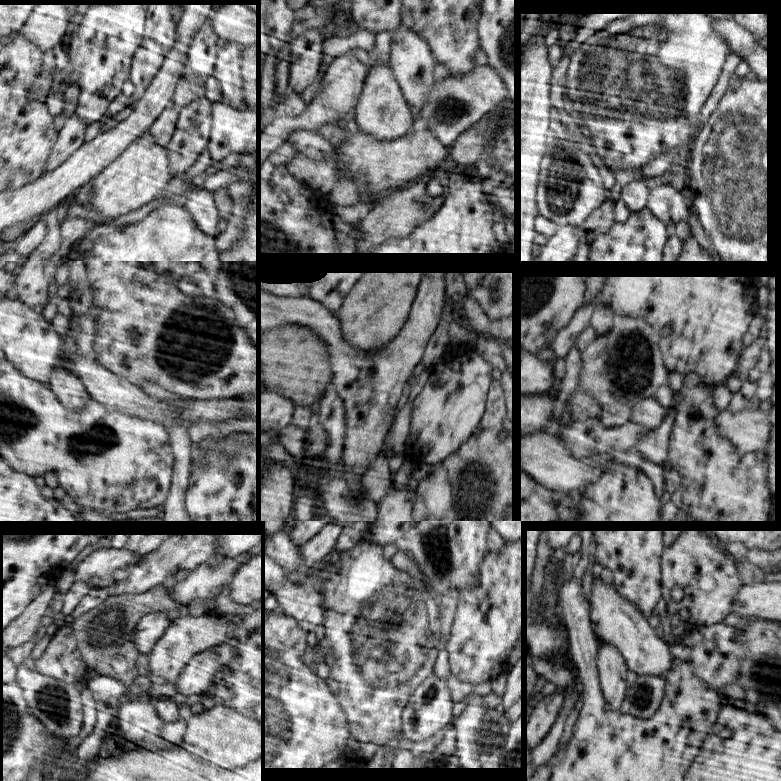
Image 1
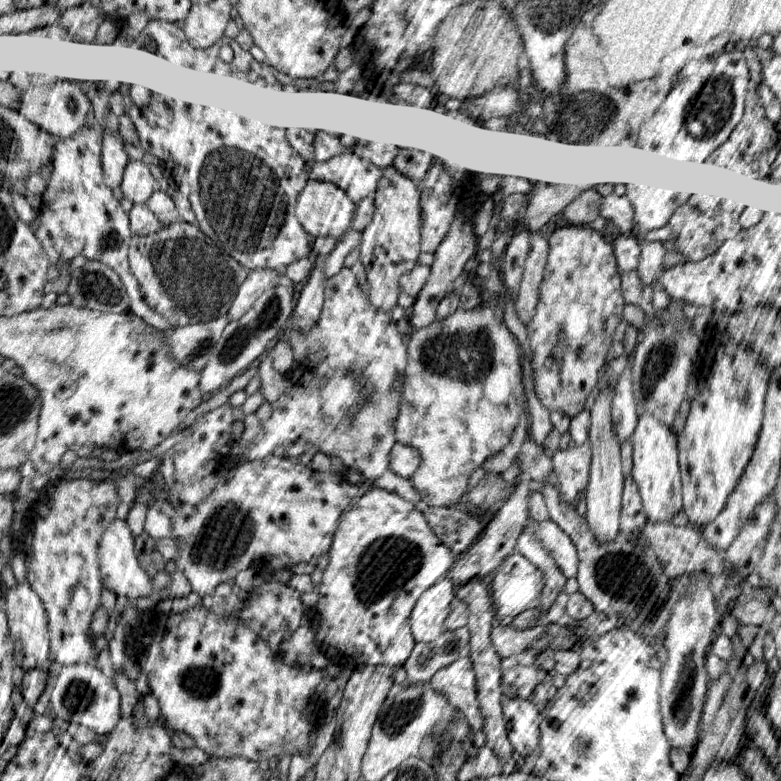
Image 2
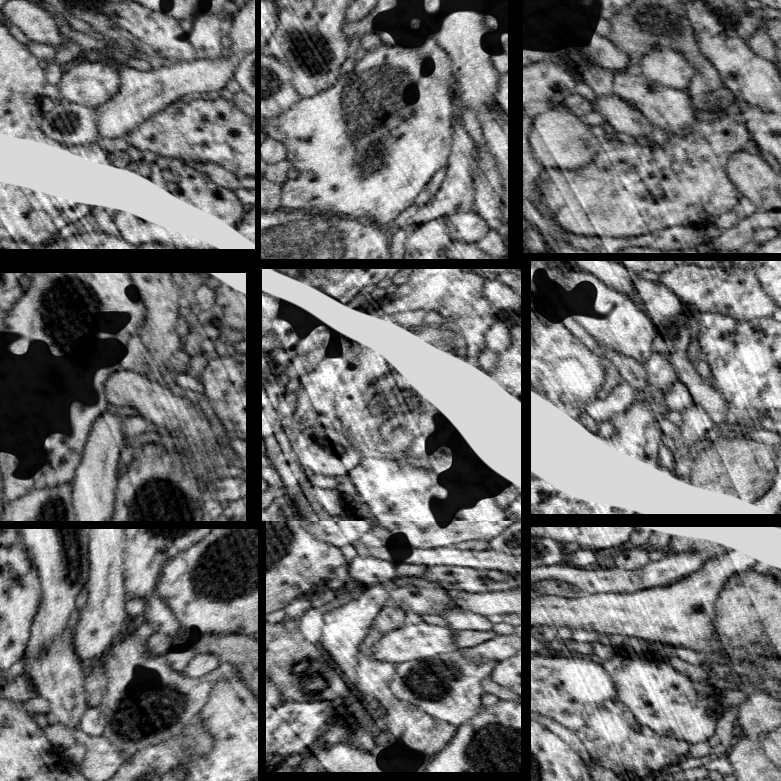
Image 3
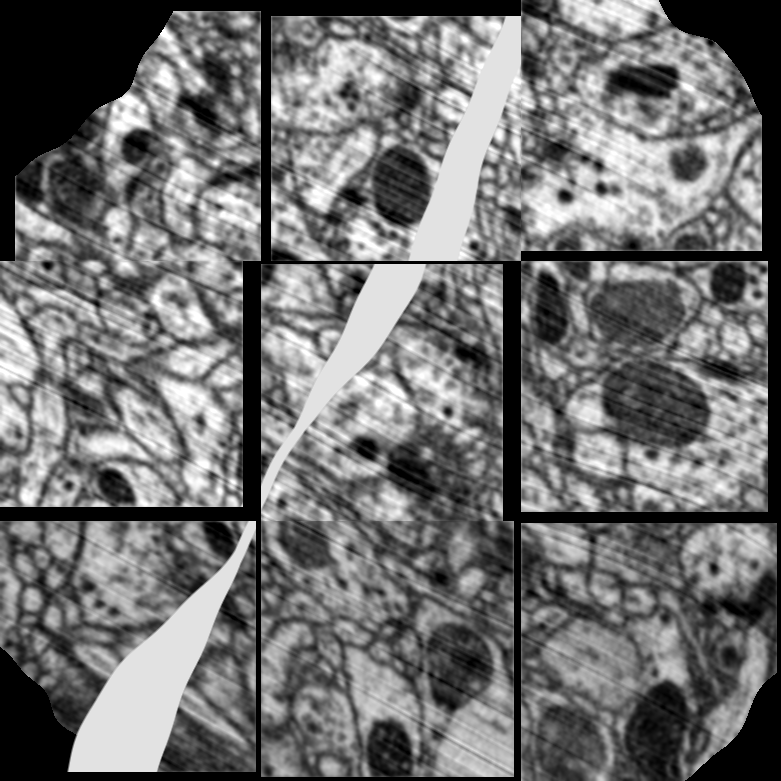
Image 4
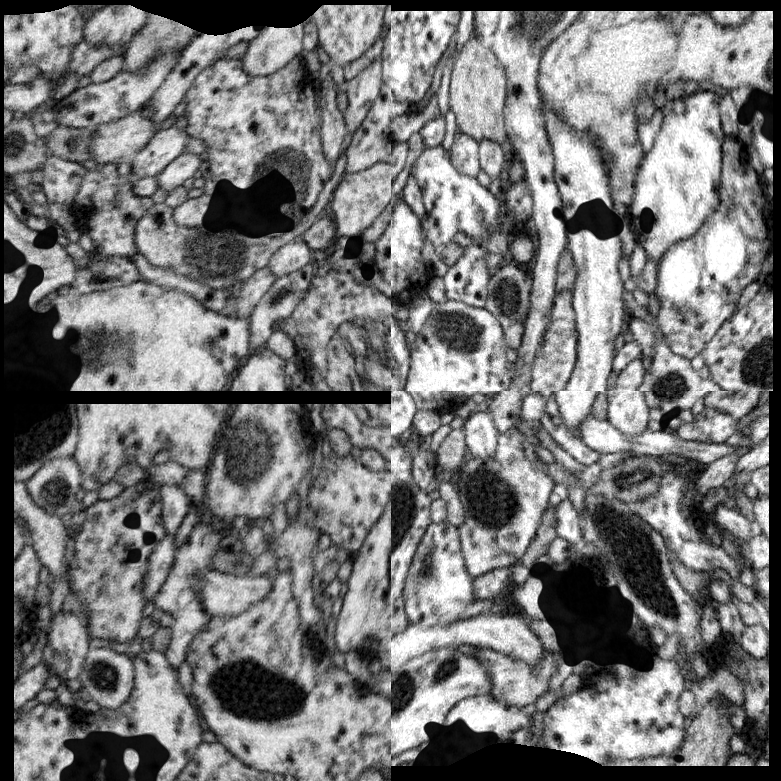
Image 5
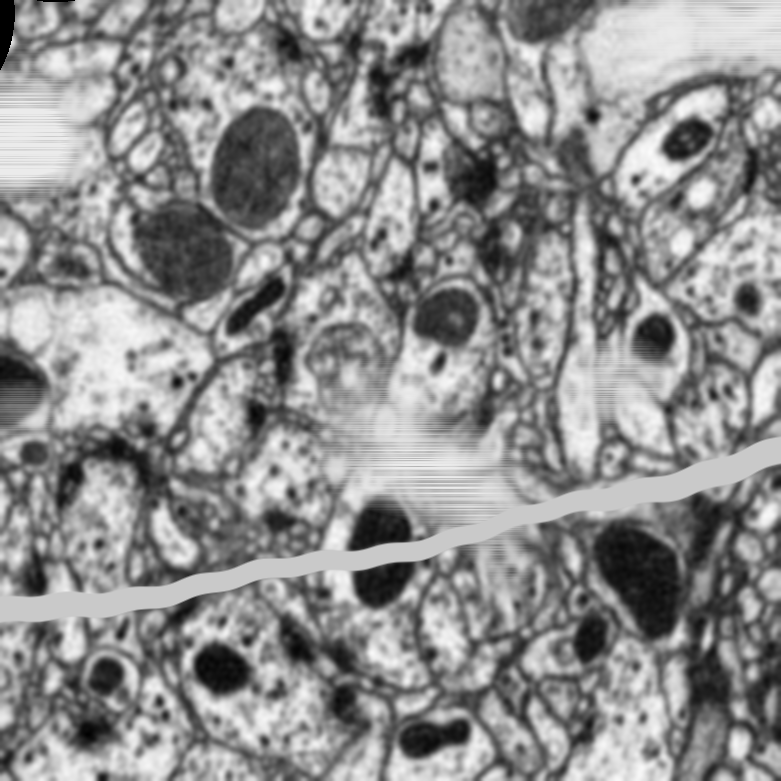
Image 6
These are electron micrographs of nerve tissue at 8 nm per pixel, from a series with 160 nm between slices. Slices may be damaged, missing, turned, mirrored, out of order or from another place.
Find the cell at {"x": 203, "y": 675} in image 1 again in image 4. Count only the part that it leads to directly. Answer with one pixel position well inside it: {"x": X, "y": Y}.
{"x": 736, "y": 342}

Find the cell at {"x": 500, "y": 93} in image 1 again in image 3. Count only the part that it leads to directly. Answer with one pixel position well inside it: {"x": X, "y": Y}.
{"x": 443, "y": 684}

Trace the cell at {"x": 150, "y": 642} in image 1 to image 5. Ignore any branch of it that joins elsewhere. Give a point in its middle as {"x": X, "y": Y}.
{"x": 125, "y": 138}

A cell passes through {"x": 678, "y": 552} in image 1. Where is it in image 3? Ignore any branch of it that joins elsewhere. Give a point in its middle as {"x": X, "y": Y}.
{"x": 200, "y": 202}

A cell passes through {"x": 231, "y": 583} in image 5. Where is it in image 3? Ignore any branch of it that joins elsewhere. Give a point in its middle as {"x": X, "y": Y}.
{"x": 156, "y": 292}

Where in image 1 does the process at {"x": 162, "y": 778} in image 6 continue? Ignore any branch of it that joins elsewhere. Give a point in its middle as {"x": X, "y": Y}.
{"x": 632, "y": 772}

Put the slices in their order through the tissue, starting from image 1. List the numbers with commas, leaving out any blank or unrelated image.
1, 3, 5, 6, 2, 4

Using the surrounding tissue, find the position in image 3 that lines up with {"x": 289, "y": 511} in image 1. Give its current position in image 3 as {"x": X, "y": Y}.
{"x": 573, "y": 556}

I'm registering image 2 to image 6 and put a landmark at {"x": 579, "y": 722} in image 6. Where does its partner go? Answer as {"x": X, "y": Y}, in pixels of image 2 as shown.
{"x": 562, "y": 700}

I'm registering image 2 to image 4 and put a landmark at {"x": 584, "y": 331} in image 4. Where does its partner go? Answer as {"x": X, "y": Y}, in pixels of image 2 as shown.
{"x": 235, "y": 301}

